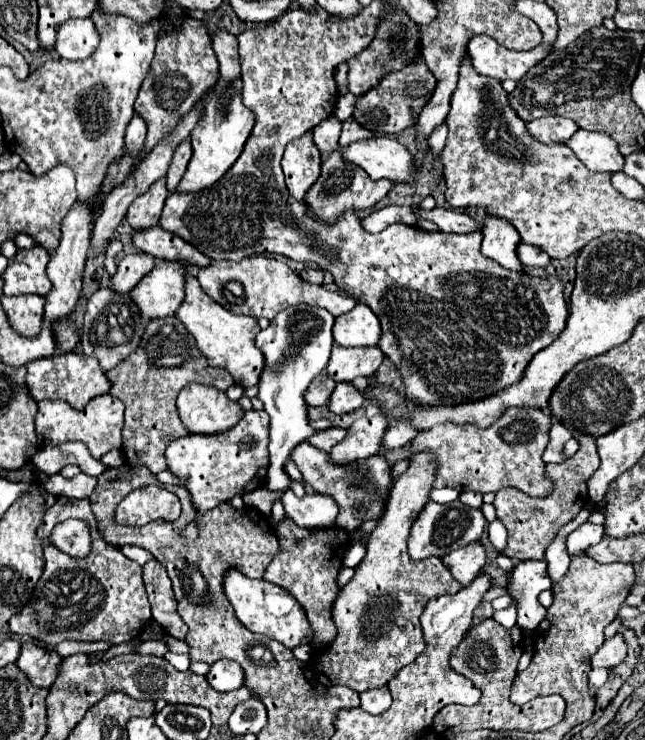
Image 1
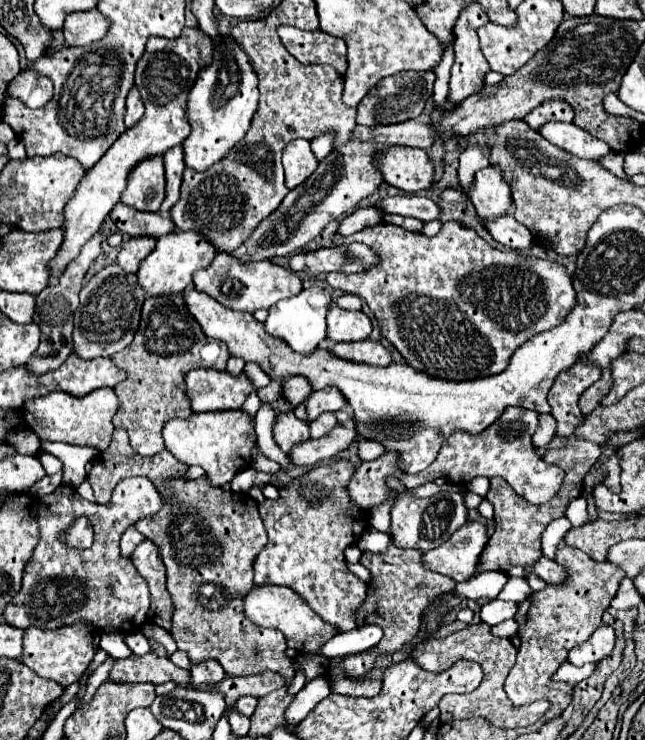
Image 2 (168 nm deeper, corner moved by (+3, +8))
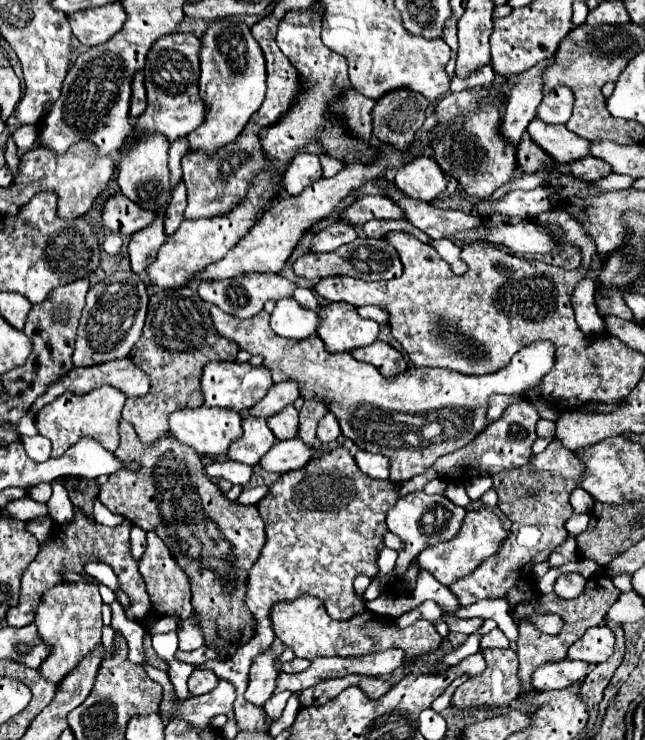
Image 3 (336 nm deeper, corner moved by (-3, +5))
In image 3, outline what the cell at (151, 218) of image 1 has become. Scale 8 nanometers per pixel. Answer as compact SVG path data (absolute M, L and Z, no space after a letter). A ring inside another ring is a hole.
M148 136L140 138L132 152L124 154L118 166L118 186L124 196L136 202L144 210L156 212L158 208L168 204L170 198L170 170L168 170L168 140L164 136Z

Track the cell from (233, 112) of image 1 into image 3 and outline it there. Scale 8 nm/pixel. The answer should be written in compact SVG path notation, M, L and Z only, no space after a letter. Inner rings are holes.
M222 18L222 20L214 20L202 36L200 70L202 70L200 98L206 106L206 118L204 118L204 124L188 136L188 144L190 144L192 152L204 152L204 154L212 156L220 148L224 148L224 144L232 144L240 136L240 132L244 130L244 126L248 124L252 114L258 112L260 104L264 102L264 94L266 94L266 66L264 66L262 50L258 46L258 42L252 38L250 28L240 20Z

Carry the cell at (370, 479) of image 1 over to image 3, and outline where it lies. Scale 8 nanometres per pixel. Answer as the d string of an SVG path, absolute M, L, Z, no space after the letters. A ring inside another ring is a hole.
M286 406L282 412L274 414L272 418L268 418L268 426L274 432L274 436L278 440L290 440L298 436L298 428L300 428L300 418L298 418L298 410L294 406Z

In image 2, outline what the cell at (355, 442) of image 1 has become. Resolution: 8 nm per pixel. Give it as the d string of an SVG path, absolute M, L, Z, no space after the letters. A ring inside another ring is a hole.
M336 425L336 429L332 429L328 435L320 439L308 439L308 441L296 443L290 451L290 461L296 467L302 467L302 465L312 467L318 461L328 461L336 453L342 453L354 439L356 439L354 427L346 429L344 425Z

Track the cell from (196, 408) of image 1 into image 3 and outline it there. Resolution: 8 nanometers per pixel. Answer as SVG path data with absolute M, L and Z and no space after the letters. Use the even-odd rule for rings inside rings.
M210 362L204 366L202 372L202 394L206 406L218 406L228 408L234 412L248 410L256 406L272 386L272 376L268 368L264 366L252 366L252 364L238 364L238 362Z

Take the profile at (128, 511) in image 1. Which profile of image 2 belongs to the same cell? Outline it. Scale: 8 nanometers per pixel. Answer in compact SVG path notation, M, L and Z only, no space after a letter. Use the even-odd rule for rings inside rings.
M130 477L126 481L120 481L112 493L108 505L94 505L94 503L82 499L74 487L66 487L66 485L60 485L54 493L42 497L40 507L38 507L40 541L24 569L22 589L18 591L18 597L14 597L14 601L10 601L10 605L4 611L6 623L12 627L20 627L20 629L26 629L30 625L42 625L42 629L56 629L62 625L70 625L78 619L88 619L98 629L114 627L116 631L120 631L124 635L138 631L140 625L146 623L146 613L150 607L150 591L148 591L146 581L134 569L132 561L124 559L120 555L120 537L130 525L134 525L138 519L142 519L150 513L156 513L158 509L162 509L162 505L164 505L164 501L162 501L160 493L144 477ZM52 515L66 515L66 519L60 525L54 525ZM78 517L86 517L94 529L94 545L90 549L76 549L76 547L62 543L66 525Z

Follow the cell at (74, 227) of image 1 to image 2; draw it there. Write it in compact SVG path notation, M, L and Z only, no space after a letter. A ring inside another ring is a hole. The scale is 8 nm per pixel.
M184 27L180 37L176 39L162 39L162 37L148 39L146 51L136 65L136 85L146 105L146 113L134 127L126 129L114 141L114 145L104 153L102 161L98 161L86 173L86 179L82 179L82 183L76 189L76 197L68 201L64 209L66 223L64 223L62 253L58 253L52 265L54 279L58 279L62 269L66 269L66 265L74 257L78 257L82 245L100 229L110 209L120 201L130 169L134 169L138 161L150 155L166 153L168 149L180 145L190 135L186 119L186 99L196 81L198 71L210 65L210 61L212 61L212 41L202 29Z

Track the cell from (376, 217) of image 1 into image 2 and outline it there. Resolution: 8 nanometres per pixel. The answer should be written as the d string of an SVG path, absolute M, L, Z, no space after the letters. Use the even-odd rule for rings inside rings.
M374 207L356 209L354 213L346 215L340 221L336 233L342 235L342 237L348 237L348 235L352 235L352 233L364 229L364 227L372 227L372 225L378 225L378 223L382 223L382 215L378 213L378 209L374 209Z

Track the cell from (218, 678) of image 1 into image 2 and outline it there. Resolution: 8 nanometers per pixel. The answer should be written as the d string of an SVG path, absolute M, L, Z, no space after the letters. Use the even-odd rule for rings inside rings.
M202 661L198 665L192 665L192 669L190 669L192 687L210 687L210 685L220 683L224 677L226 677L226 673L218 665L218 661Z

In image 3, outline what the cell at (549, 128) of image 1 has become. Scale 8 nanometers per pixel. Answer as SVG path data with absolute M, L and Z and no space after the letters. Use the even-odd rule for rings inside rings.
M556 88L546 94L536 110L536 118L548 124L566 124L574 106L574 96L570 88Z

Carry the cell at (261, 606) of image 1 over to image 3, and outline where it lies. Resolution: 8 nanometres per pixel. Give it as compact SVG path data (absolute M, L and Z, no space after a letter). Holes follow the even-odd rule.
M300 596L292 602L278 604L272 610L270 620L272 620L272 628L274 628L276 636L288 648L292 648L298 658L306 658L306 660L314 660L320 656L348 658L348 656L362 656L362 654L370 654L370 652L378 652L378 650L388 650L388 648L402 648L408 656L406 662L410 662L416 656L434 650L442 642L434 624L430 624L426 620L418 620L404 630L400 630L388 618L382 618L370 610L366 610L360 616L354 616L352 620L340 620L340 622L330 620L322 600L316 596Z

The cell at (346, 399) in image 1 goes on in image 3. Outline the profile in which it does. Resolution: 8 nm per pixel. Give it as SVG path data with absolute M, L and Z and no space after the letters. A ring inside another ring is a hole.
M306 400L302 410L300 410L300 438L306 444L314 444L316 442L316 426L320 422L320 418L328 414L328 408L324 402L320 400Z

